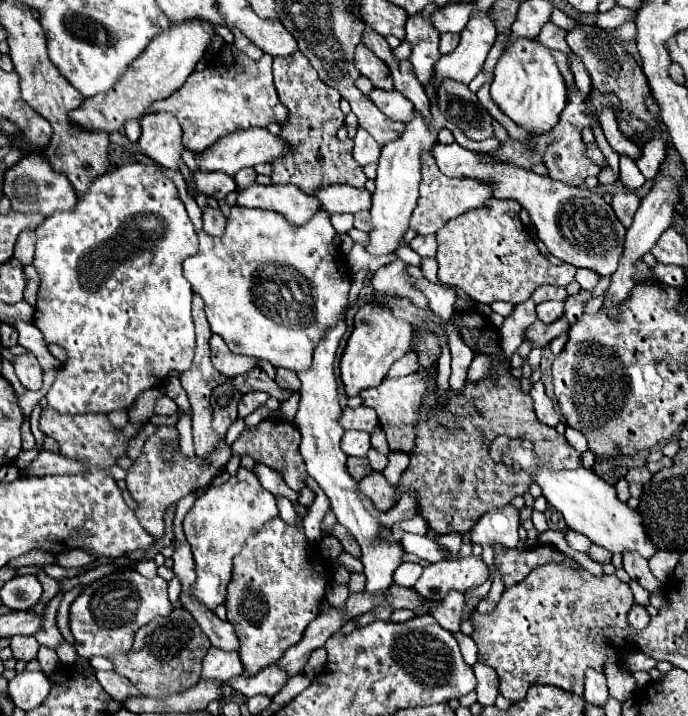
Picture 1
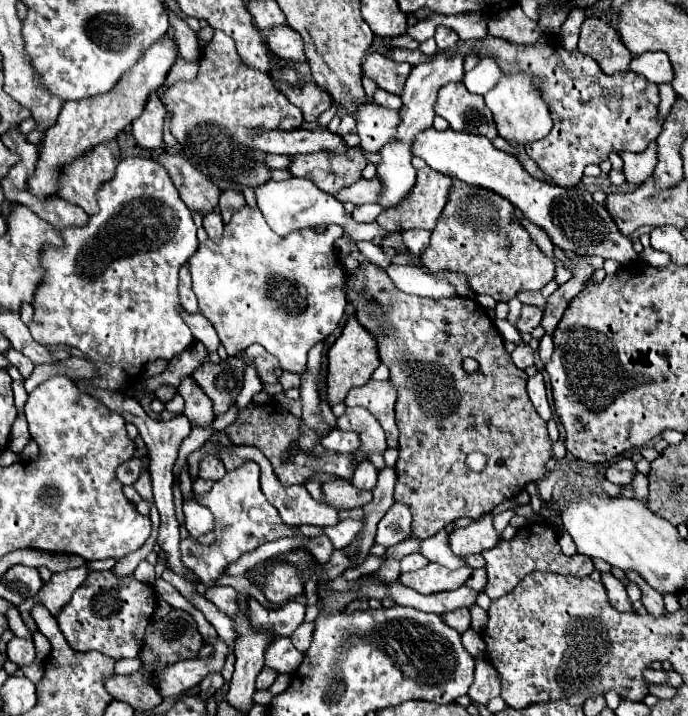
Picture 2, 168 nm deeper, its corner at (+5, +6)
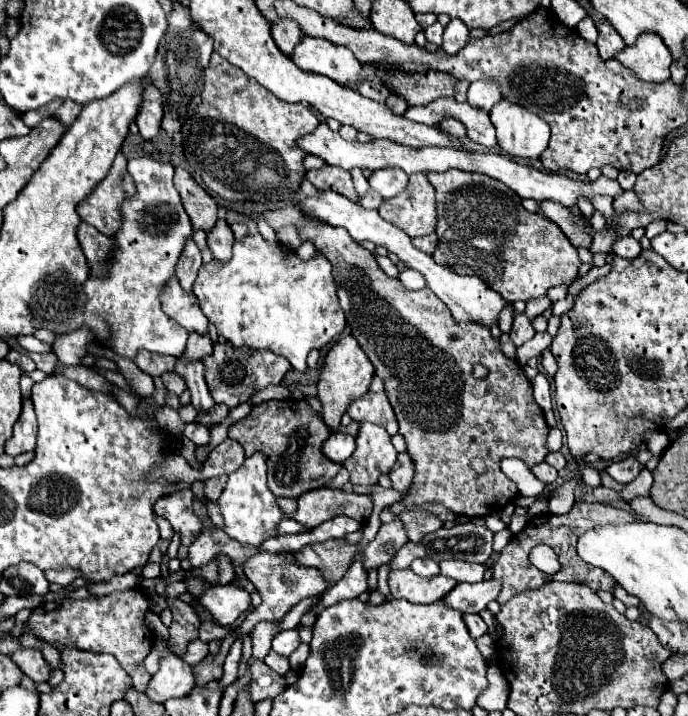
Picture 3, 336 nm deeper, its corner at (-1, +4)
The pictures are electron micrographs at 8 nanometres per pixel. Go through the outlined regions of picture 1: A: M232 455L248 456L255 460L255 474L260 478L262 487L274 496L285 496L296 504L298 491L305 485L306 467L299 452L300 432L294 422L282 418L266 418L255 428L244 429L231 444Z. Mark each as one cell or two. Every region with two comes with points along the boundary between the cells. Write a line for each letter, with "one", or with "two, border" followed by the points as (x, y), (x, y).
A: two, border (256, 463), (266, 464), (279, 471), (284, 482), (297, 492)

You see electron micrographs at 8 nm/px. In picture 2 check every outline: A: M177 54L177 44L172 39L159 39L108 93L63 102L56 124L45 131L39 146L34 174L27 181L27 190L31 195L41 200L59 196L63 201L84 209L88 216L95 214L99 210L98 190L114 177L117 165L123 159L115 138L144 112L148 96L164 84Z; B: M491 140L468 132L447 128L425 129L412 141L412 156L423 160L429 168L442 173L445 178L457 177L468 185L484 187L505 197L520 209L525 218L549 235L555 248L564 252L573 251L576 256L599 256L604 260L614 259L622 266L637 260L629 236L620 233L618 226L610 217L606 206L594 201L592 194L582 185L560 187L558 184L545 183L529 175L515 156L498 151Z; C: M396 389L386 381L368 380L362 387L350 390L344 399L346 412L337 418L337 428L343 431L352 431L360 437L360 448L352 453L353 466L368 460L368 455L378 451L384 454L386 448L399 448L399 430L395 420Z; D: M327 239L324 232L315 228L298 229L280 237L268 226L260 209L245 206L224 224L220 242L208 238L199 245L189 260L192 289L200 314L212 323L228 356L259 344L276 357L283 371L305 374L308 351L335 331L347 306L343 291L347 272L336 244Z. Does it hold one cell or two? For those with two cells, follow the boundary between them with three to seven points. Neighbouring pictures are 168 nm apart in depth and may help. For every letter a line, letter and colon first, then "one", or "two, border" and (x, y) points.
A: two, border (114, 140), (97, 144), (78, 159), (69, 163), (58, 177), (58, 195)
B: one
C: two, border (346, 408), (363, 406), (379, 423), (384, 432), (388, 447)
D: one

